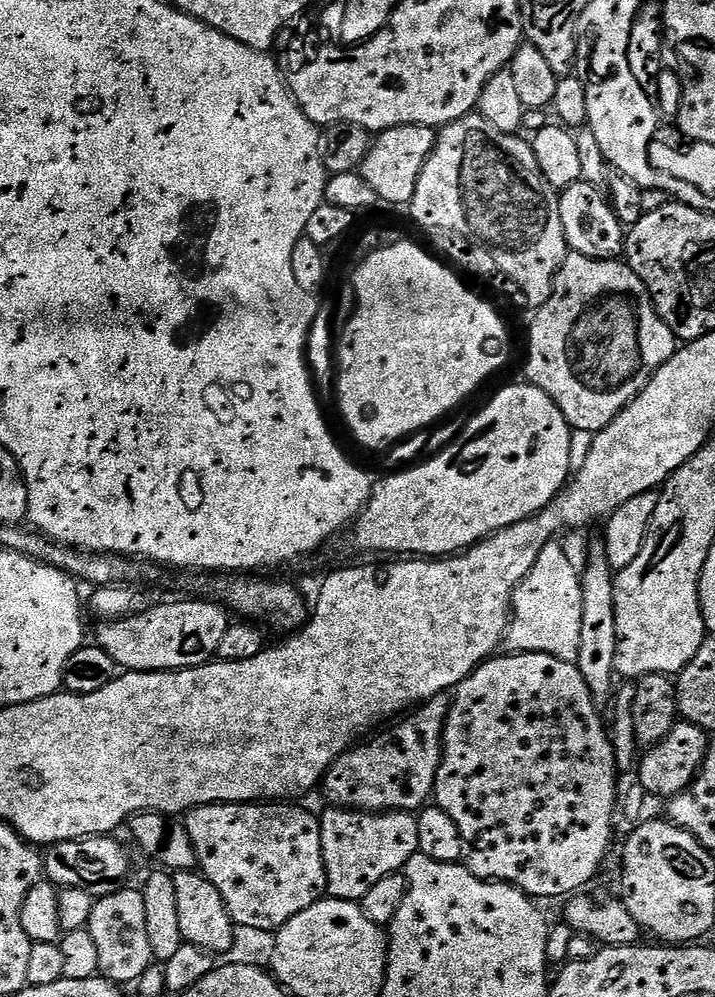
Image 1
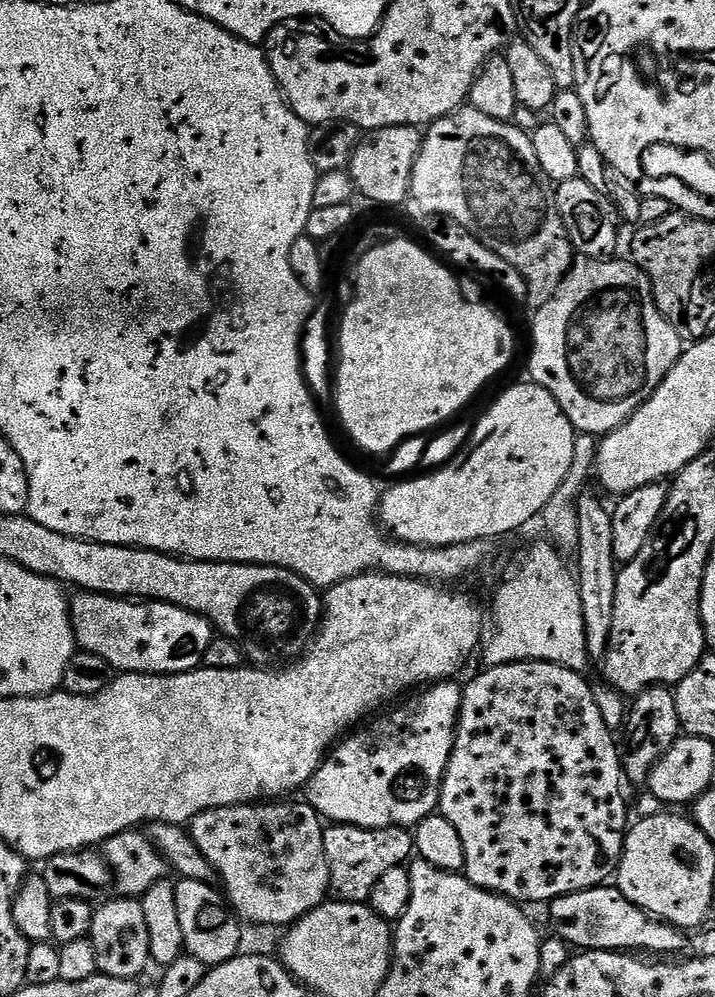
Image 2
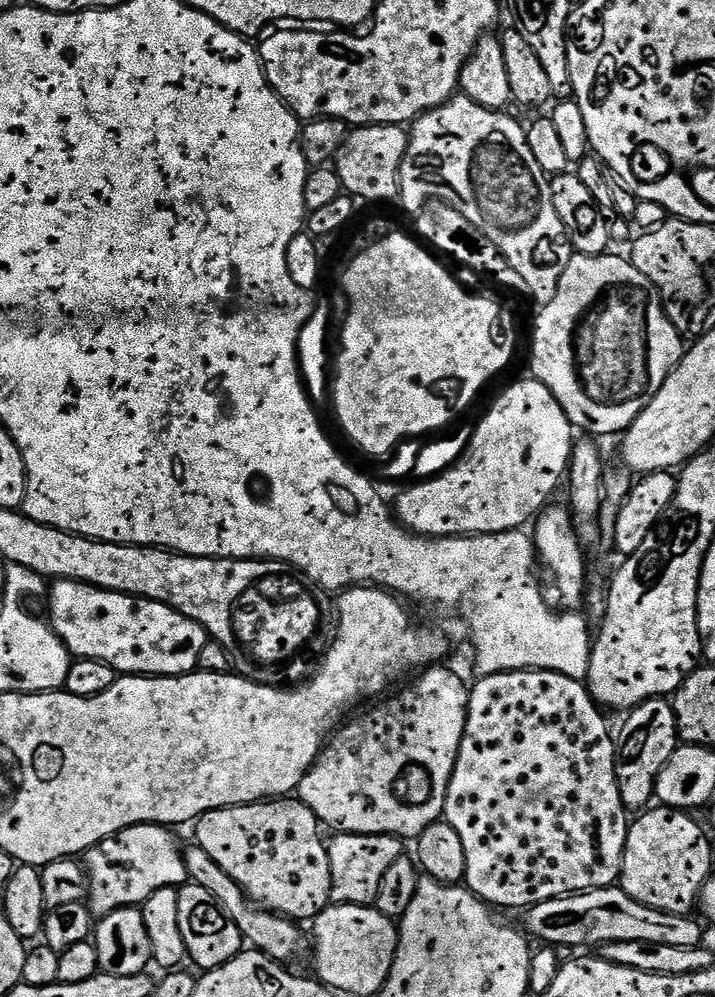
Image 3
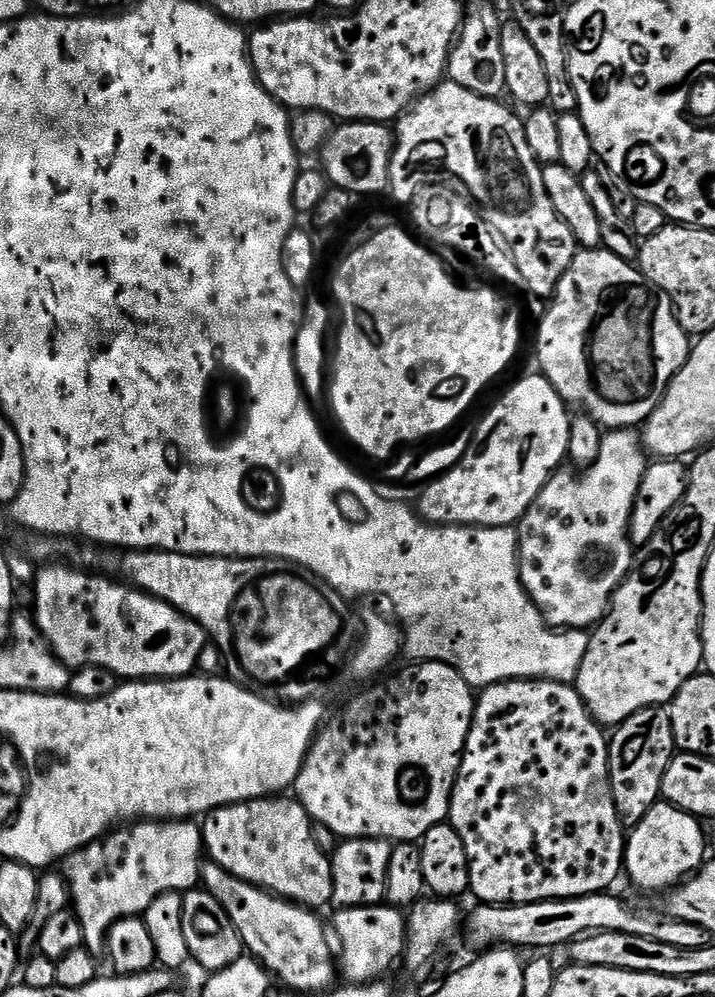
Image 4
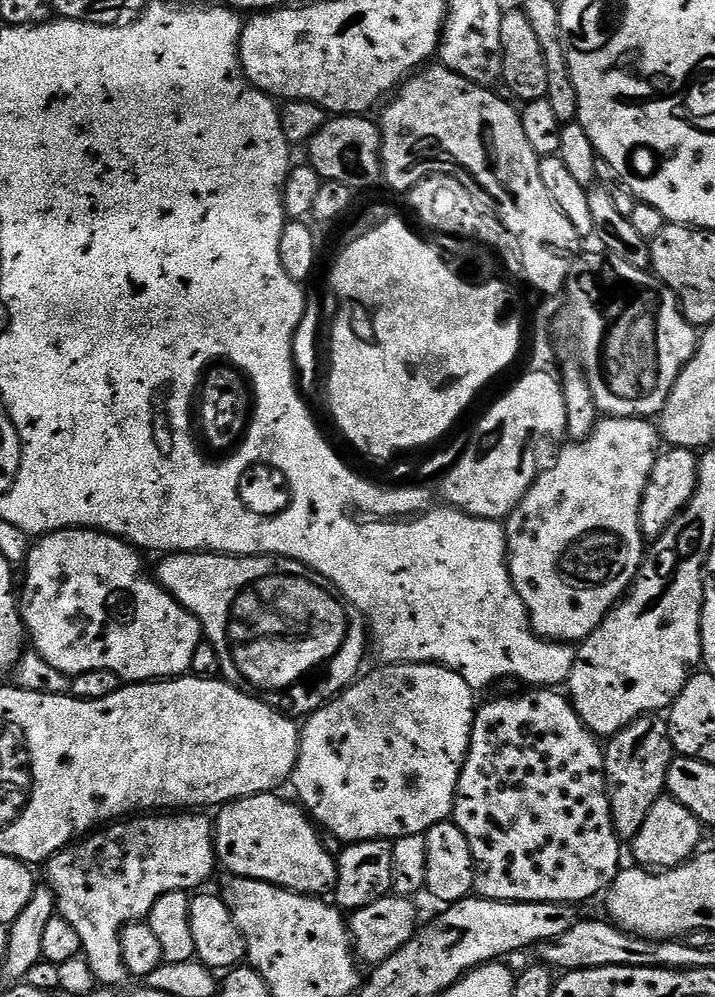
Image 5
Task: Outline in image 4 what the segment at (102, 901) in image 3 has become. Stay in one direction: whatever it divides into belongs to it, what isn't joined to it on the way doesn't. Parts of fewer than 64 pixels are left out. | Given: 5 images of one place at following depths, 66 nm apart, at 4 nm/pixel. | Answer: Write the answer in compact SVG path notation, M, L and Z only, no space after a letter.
M144 820L117 827L99 840L87 844L85 848L65 856L62 861L62 875L68 882L71 911L76 913L82 926L84 947L93 954L103 953L112 925L125 920L127 916L140 916L150 906L150 902L154 902L156 896L167 892L183 894L197 887L200 884L203 852L204 837L199 823Z

